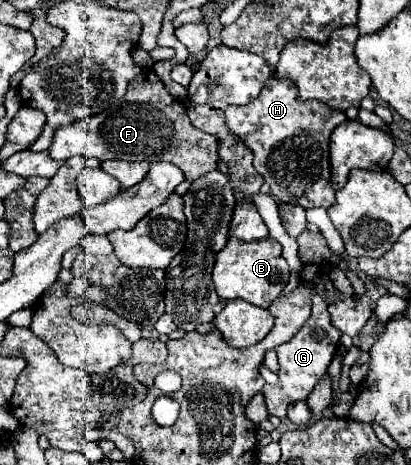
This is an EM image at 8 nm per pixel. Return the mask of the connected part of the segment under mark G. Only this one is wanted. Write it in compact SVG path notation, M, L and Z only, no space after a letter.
M313 296L311 298L311 316L305 322L305 326L283 346L277 348L277 356L279 356L279 382L275 386L265 386L263 388L263 396L265 396L265 404L271 416L277 418L285 418L285 410L289 404L305 400L309 396L309 392L313 390L313 386L327 374L327 368L335 356L335 350L339 346L341 340L341 332L331 324L331 316L327 312L327 302L321 296Z

